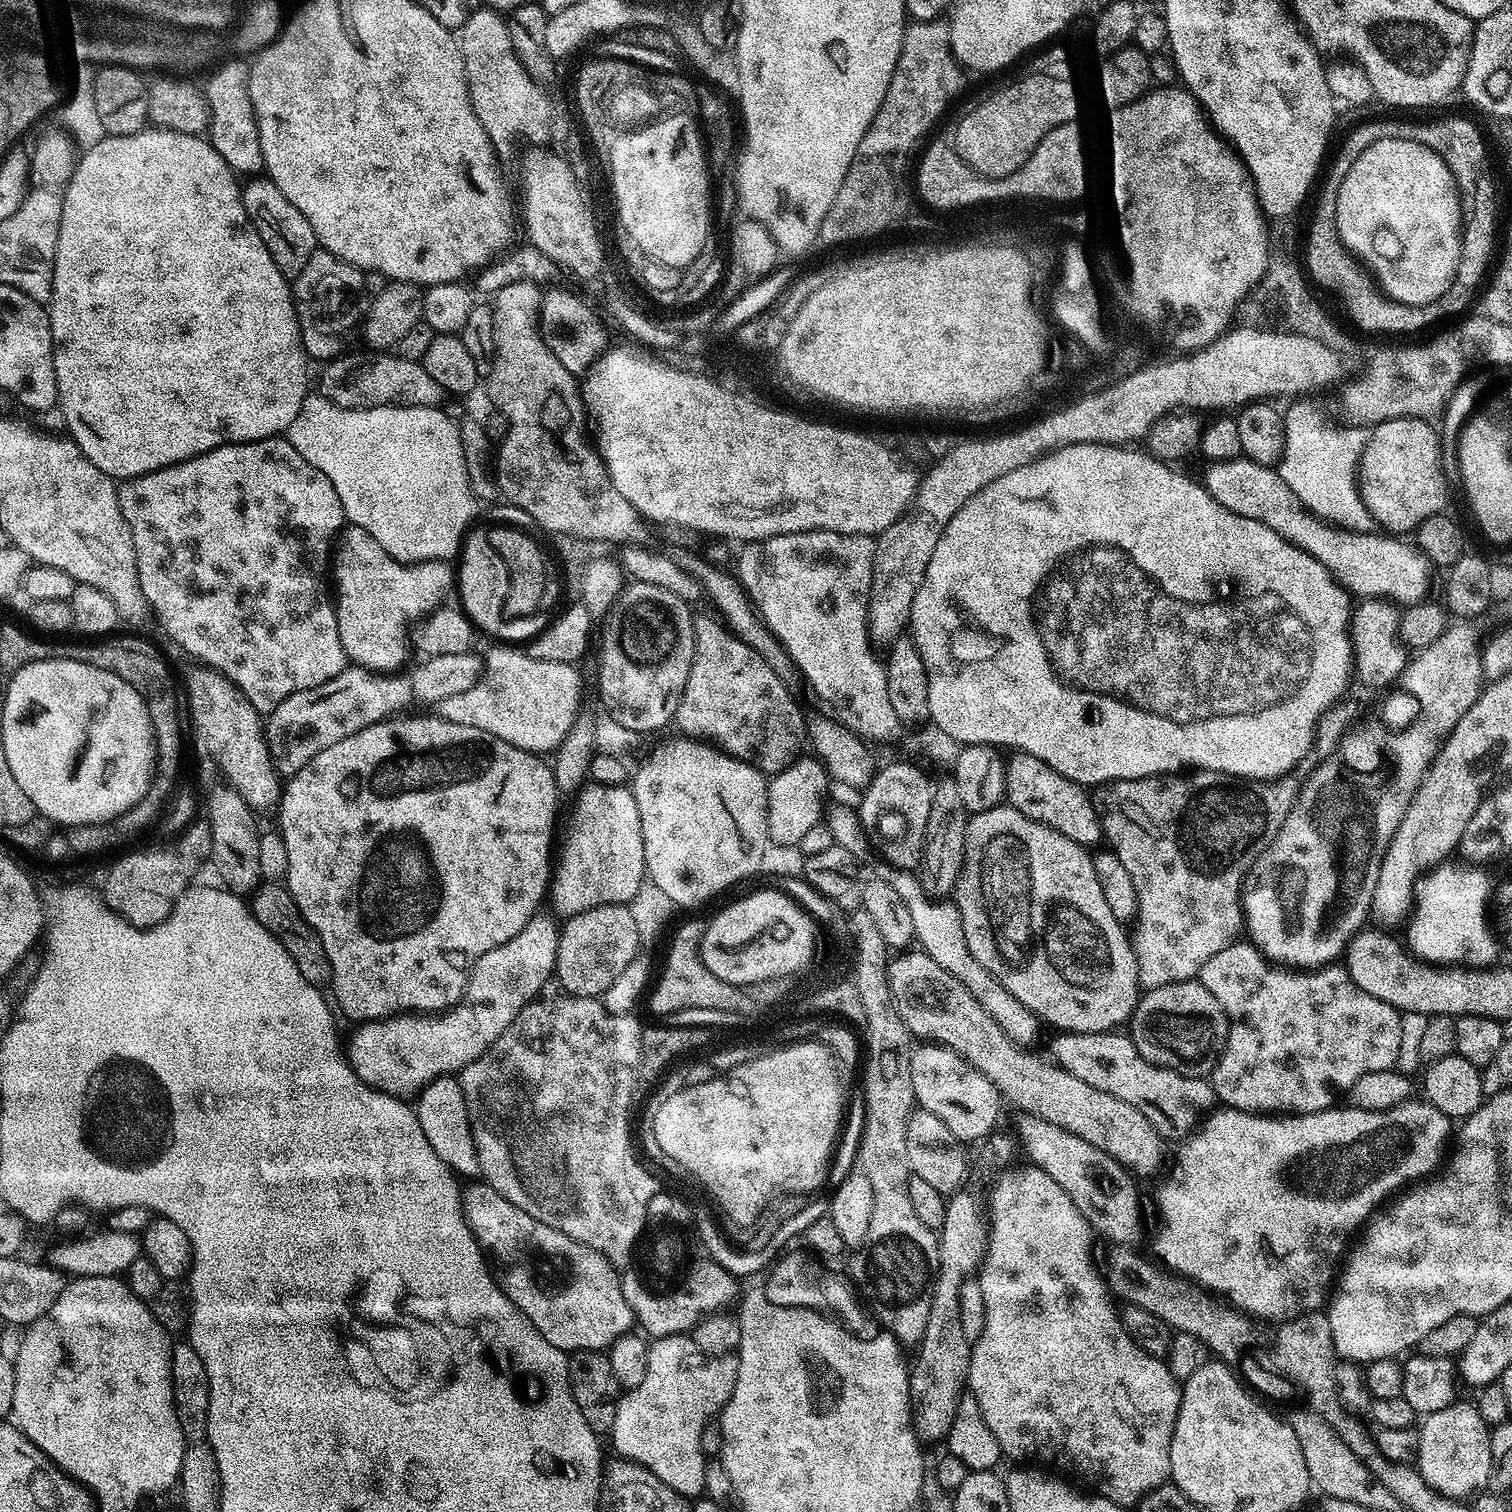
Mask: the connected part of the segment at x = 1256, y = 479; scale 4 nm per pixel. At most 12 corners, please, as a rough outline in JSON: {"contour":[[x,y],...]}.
{"contour":[[1275,467],[1209,468],[1221,506],[1312,556],[1347,593],[1404,608],[1427,597],[1411,543],[1305,508]]}

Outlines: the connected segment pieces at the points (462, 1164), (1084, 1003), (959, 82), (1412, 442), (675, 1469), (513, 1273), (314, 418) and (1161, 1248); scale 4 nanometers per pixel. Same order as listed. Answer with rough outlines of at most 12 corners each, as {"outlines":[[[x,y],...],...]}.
{"outlines":[[[459,1079],[415,1097],[418,1126],[457,1177],[480,1163]],[[969,815],[966,946],[1045,1025],[1111,1032],[1142,989],[1089,849]],[[943,19],[904,29],[890,109],[941,119],[964,84]],[[1383,421],[1358,491],[1388,534],[1443,513],[1437,429]],[[683,1336],[648,1345],[616,1402],[617,1457],[704,1490],[700,1449],[738,1374]],[[465,1183],[506,1298],[566,1354],[633,1331],[617,1269]],[[305,396],[286,438],[349,525],[451,561],[476,496],[440,408]],[[1213,1111],[1160,1188],[1165,1269],[1315,1312],[1453,1121]]]}

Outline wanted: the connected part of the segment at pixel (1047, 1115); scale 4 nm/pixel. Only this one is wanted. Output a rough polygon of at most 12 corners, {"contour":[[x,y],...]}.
{"contour":[[924,951],[889,963],[917,1041],[1137,1177],[1166,1141],[1134,1106],[1023,1052]]}

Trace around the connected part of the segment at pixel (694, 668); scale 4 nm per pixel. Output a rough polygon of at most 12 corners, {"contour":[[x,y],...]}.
{"contour":[[697,615],[674,717],[765,774],[806,748],[766,661]]}

